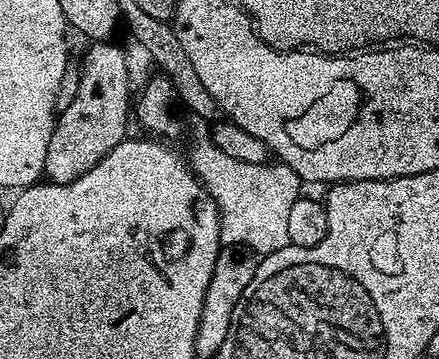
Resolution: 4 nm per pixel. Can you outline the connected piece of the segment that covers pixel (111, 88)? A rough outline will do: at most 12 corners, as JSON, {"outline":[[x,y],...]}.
{"outline":[[95,42],[58,113],[46,179],[81,178],[128,139],[127,56]]}

